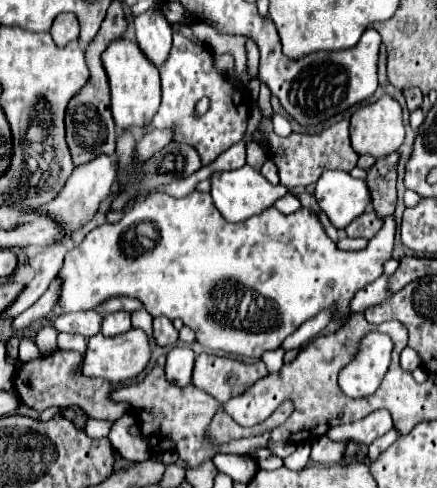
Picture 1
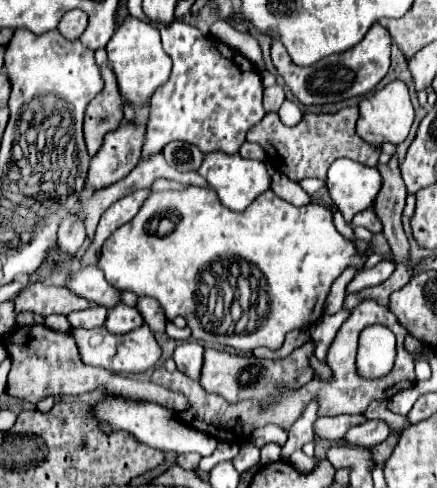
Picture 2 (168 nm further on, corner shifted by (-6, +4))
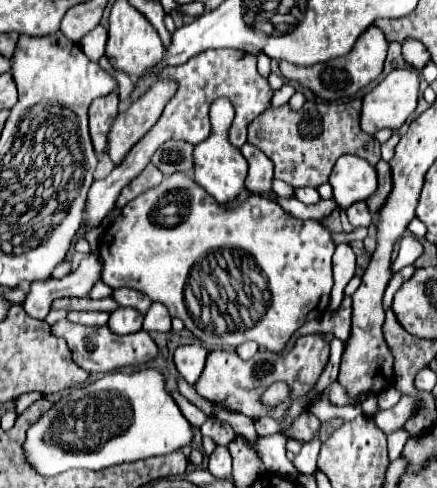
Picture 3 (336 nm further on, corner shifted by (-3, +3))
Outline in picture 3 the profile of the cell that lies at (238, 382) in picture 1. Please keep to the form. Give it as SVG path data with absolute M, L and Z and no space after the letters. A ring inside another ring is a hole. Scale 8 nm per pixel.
M305 335L305 337L297 339L295 347L287 355L259 351L249 361L243 361L235 351L221 351L221 349L209 351L207 365L205 365L199 381L195 383L195 389L201 397L205 397L209 401L219 401L225 407L229 407L237 413L243 413L251 419L259 419L265 415L283 419L283 415L287 411L287 403L281 409L271 411L271 409L263 409L263 405L259 403L259 397L275 381L285 381L291 387L291 399L309 393L309 389L315 385L315 381L319 379L321 371L325 369L327 359L329 359L331 337L333 335L329 335L329 337L327 335Z

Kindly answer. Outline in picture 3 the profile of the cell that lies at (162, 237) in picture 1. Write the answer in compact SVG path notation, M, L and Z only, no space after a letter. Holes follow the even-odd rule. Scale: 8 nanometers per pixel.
M175 173L171 177L165 177L163 183L159 187L153 187L145 193L141 193L139 197L135 197L131 203L127 203L121 211L121 217L109 225L105 237L103 237L103 243L99 247L99 255L103 259L103 283L119 289L119 287L129 287L129 289L137 289L141 293L145 293L151 301L159 301L163 303L167 309L169 309L169 315L171 317L181 317L181 321L185 323L185 327L193 329L191 333L203 341L205 345L227 345L227 347L239 347L241 343L245 341L255 341L257 345L273 351L273 353L279 353L285 343L289 341L289 337L301 327L305 325L309 319L315 319L315 317L321 315L327 310L329 305L329 293L331 293L331 287L333 287L333 275L331 275L331 269L333 269L333 263L331 263L331 257L333 257L333 251L335 251L335 241L331 237L331 231L321 223L321 221L315 221L315 219L297 219L289 213L285 213L275 201L269 201L269 199L261 199L261 197L251 197L245 205L241 205L239 209L223 209L219 207L213 197L209 197L209 193L205 193L205 189L201 189L201 185L197 185L195 181L191 181L187 175L183 173ZM253 207L259 207L261 211L261 219L255 219L251 209ZM189 271L191 271L191 301L195 301L195 315L187 309L185 305L185 285L187 285L187 279L189 279ZM243 297L245 297L245 323L241 321L241 313L239 313L239 305L243 305Z

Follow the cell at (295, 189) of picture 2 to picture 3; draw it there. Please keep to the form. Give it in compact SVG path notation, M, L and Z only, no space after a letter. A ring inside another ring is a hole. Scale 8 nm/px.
M295 189L295 199L299 199L301 203L305 203L305 205L315 205L315 203L319 203L319 193L315 191L315 189Z

